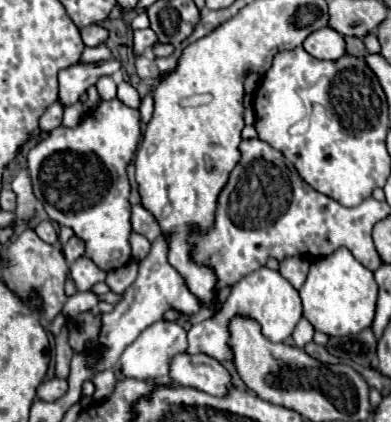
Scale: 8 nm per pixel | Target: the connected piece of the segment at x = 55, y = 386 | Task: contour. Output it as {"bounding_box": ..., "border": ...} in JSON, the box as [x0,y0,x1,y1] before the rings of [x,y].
{"bounding_box":[37,378,67,402],"border":[[[53,378],[53,380],[43,382],[43,384],[37,388],[37,398],[43,400],[43,402],[55,402],[55,400],[61,398],[65,392],[67,392],[67,380]]]}

